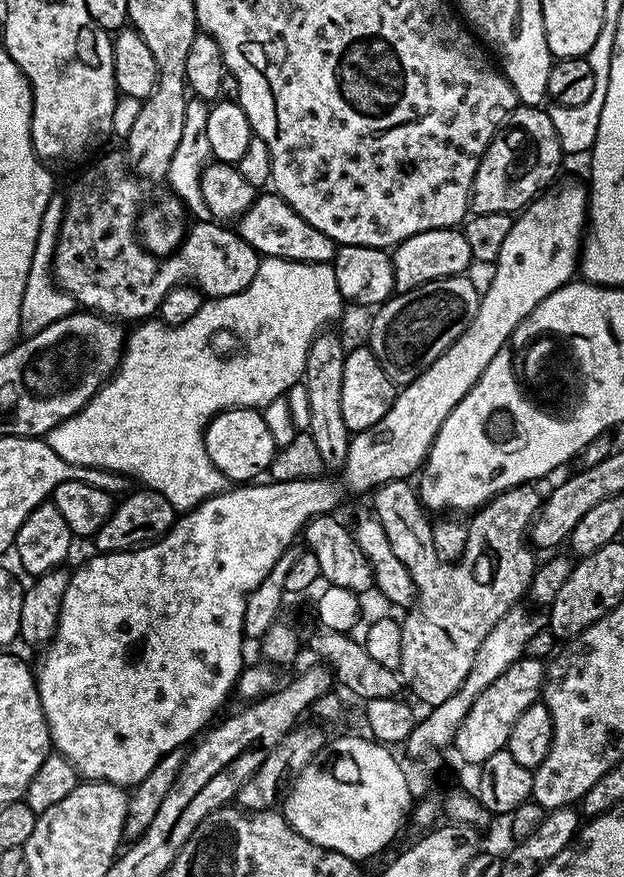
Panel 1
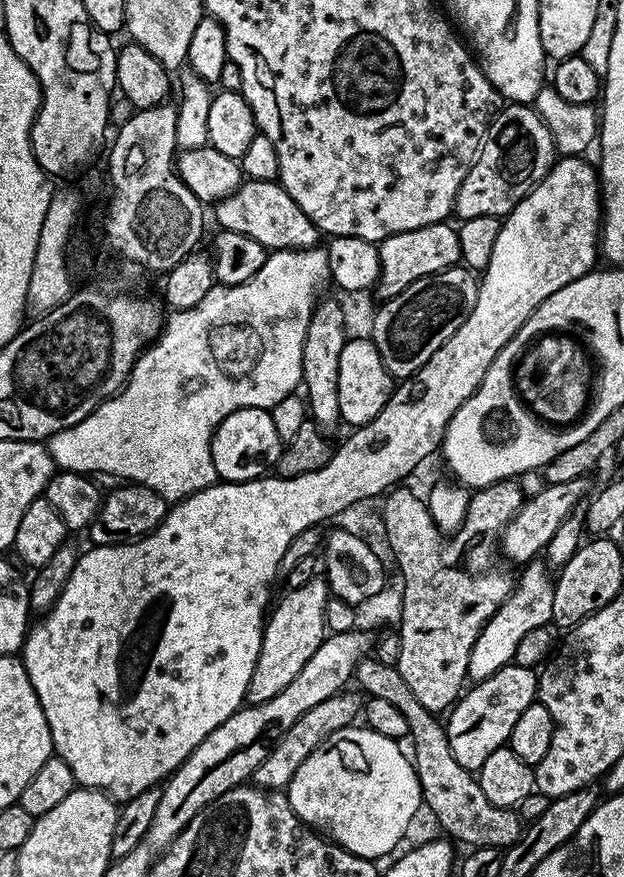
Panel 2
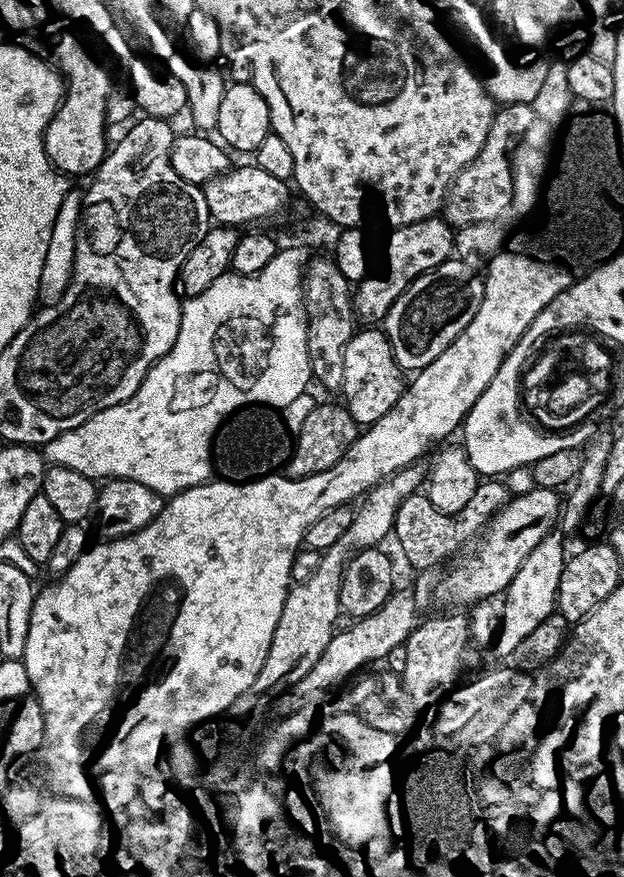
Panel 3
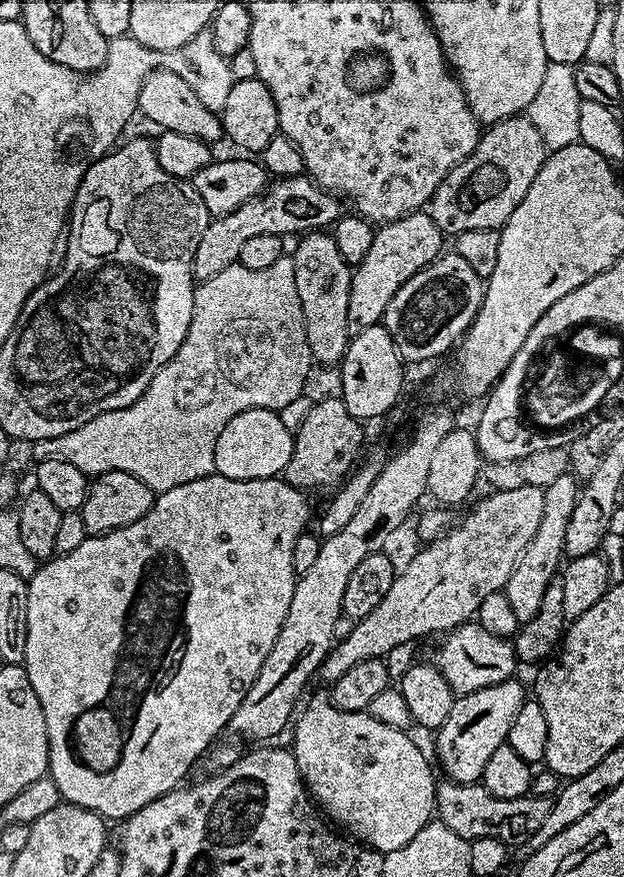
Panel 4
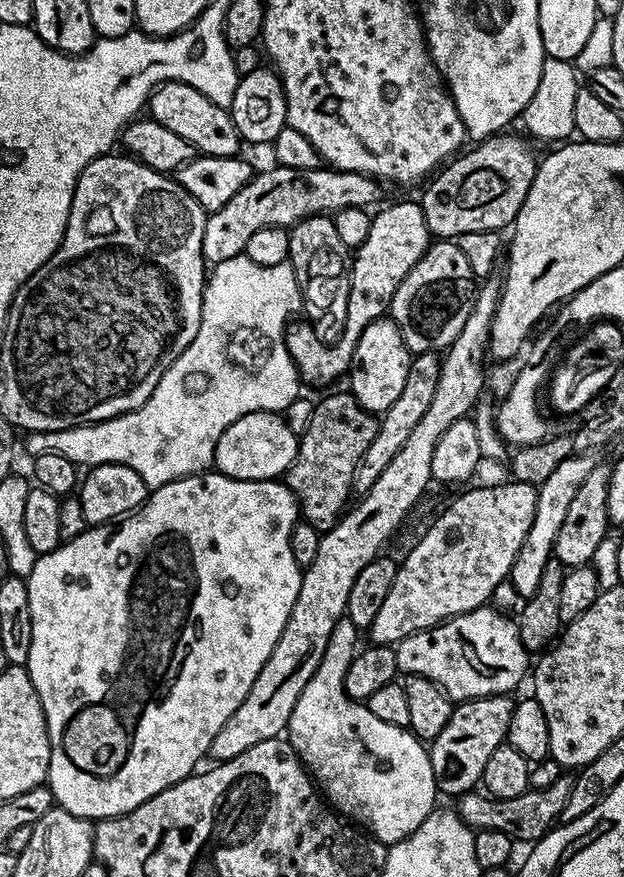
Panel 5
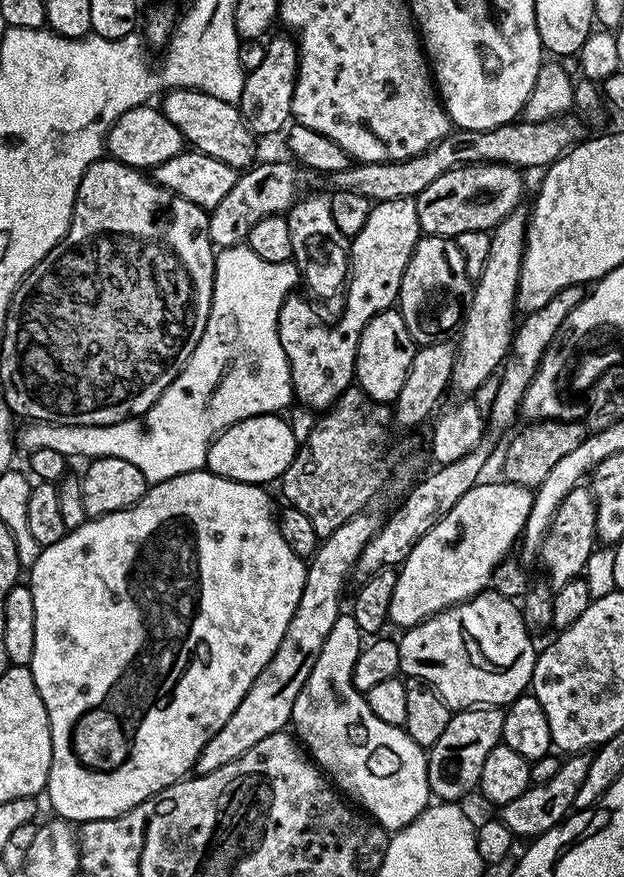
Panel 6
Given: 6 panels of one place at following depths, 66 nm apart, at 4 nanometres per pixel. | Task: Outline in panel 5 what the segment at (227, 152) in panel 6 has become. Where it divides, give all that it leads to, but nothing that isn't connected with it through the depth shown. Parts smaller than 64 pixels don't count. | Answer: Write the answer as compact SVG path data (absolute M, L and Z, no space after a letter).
M166 80L160 87L153 91L147 105L151 119L162 122L166 130L174 130L186 142L190 142L196 147L197 153L206 156L234 156L242 148L242 141L238 130L232 121L232 114L229 109L218 106L206 98L194 86L186 86L177 80Z

